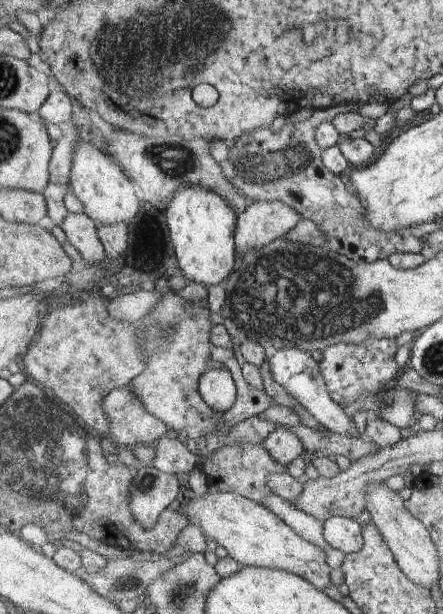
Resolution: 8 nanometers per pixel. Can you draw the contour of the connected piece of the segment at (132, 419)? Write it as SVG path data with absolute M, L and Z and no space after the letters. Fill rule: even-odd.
M128 387L114 389L103 398L102 404L107 417L110 419L109 437L119 446L124 445L135 449L140 445L155 445L158 439L167 433L166 423L148 412L143 402Z

